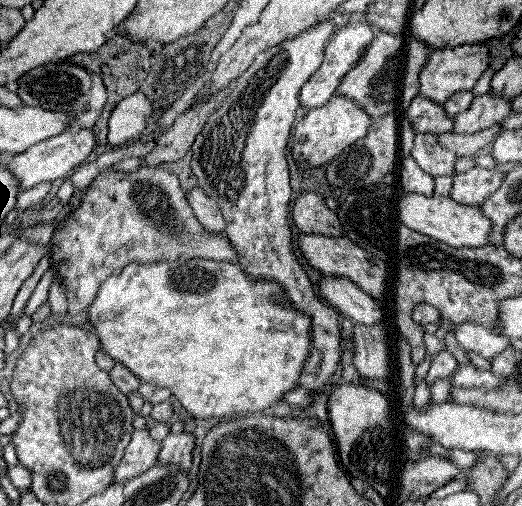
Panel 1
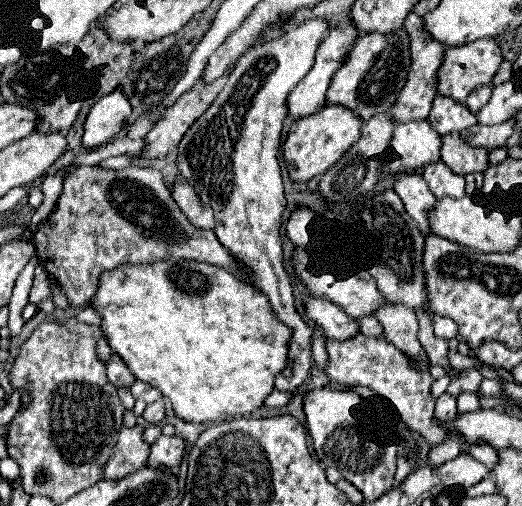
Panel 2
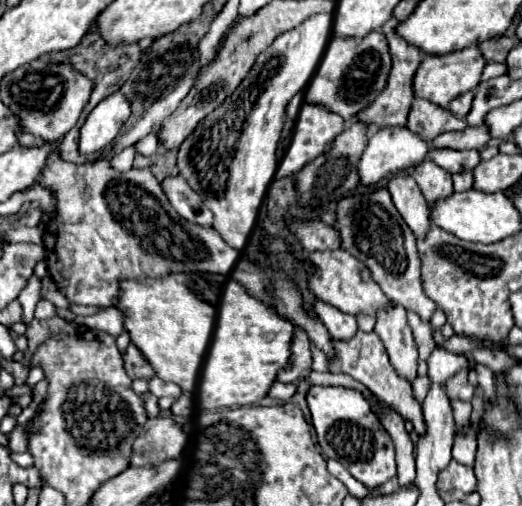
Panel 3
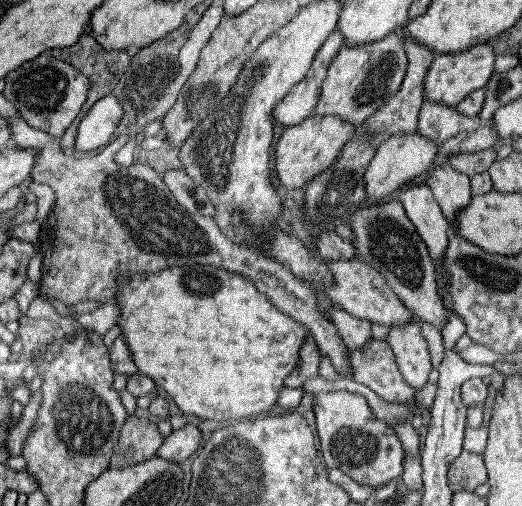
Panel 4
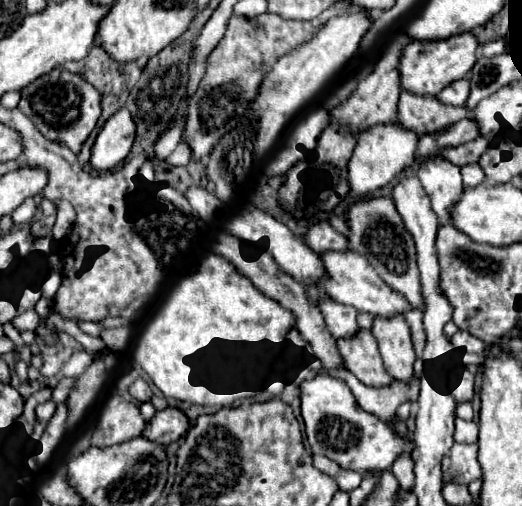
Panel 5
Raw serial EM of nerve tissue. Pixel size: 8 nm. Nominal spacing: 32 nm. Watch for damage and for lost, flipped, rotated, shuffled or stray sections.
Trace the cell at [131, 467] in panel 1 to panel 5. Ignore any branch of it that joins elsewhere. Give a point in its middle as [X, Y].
[120, 420]

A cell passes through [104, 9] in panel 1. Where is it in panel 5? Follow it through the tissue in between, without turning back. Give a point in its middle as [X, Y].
[66, 32]

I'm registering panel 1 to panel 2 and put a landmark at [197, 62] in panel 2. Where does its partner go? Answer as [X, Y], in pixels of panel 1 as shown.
[214, 60]

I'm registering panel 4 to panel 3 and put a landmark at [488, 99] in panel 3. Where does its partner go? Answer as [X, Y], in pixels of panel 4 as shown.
[501, 96]

